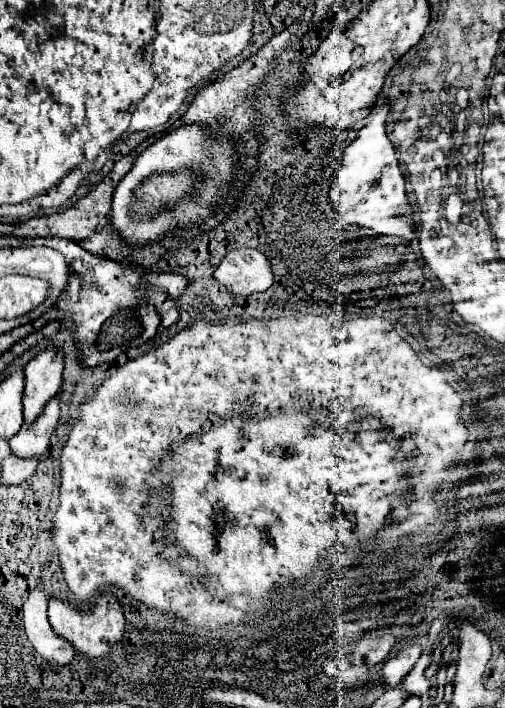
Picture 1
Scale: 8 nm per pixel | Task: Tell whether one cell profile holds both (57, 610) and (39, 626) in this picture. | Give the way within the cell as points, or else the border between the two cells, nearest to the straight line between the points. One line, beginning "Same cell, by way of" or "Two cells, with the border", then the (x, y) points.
Two cells, with the border (49, 600), (47, 614), (54, 633), (63, 640), (68, 641), (75, 649), (77, 655)

